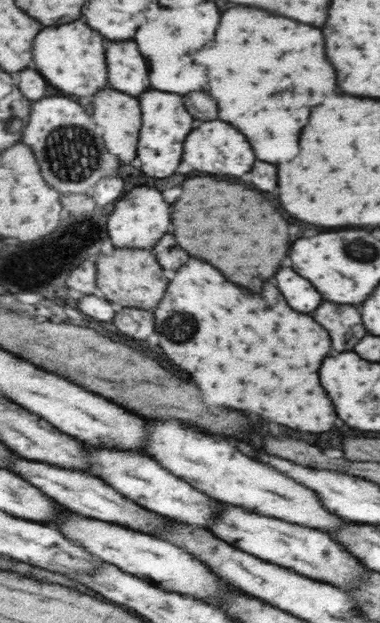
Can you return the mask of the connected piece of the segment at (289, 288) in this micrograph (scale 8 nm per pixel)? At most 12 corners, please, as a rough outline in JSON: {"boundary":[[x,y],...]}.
{"boundary":[[280,269],[276,287],[292,309],[308,313],[322,299],[294,271]]}

